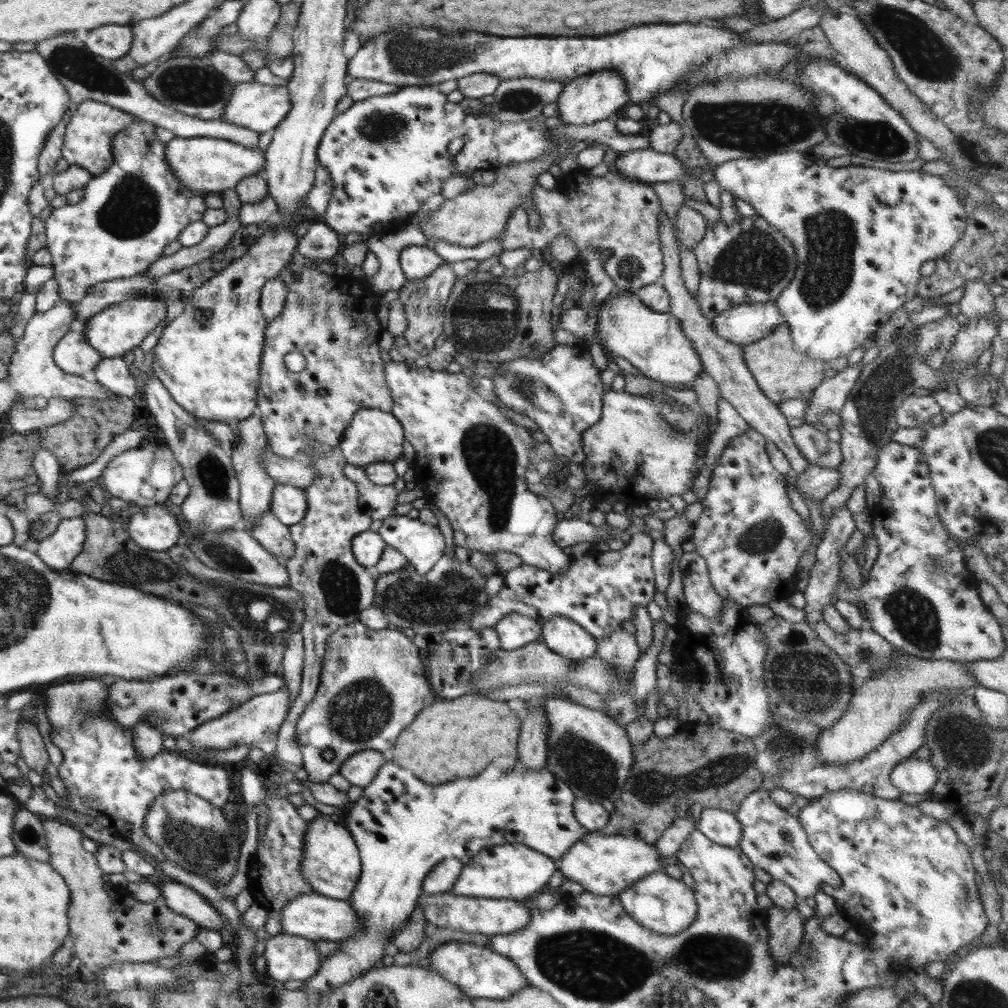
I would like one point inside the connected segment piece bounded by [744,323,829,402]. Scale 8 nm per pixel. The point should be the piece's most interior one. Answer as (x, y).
(781, 372)

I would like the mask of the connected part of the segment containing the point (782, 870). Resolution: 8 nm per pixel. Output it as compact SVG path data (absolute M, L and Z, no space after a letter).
M758 788L748 793L734 814L742 825L739 849L755 867L766 870L773 879L787 884L794 891L796 898L811 901L816 892L820 891L820 884L840 884L839 874L810 846L798 818L791 816L784 807L774 803L768 790Z

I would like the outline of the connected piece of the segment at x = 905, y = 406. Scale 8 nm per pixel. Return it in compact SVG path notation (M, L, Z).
M932 394L927 396L910 395L896 409L894 418L899 427L923 427L933 416L943 416L941 406Z

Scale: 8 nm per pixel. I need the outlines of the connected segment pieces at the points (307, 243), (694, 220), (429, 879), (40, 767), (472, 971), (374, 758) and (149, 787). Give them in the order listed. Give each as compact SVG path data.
M322 221L312 224L307 228L306 234L300 238L296 250L298 254L308 258L331 259L341 246L338 235Z
M683 204L678 210L677 218L678 230L676 230L675 239L680 241L682 249L693 252L708 230L708 222L700 212L689 208L686 204Z
M457 858L440 861L426 876L422 890L426 894L450 893L462 872L464 862Z
M22 721L18 732L20 736L20 752L24 762L29 768L36 770L38 774L42 775L46 770L49 755L39 730L36 729L34 723Z
M446 941L430 952L430 967L471 999L505 999L530 985L509 958L476 943Z
M380 751L356 752L340 766L339 773L353 785L365 787L374 780L376 773L389 760L389 755Z
M97 677L91 680L80 680L80 682L48 685L41 695L46 703L46 717L52 726L51 742L63 755L58 772L68 790L68 797L61 799L64 802L70 802L70 810L77 810L79 814L91 816L114 836L134 842L150 852L151 856L158 861L165 861L160 847L147 837L147 830L144 829L144 824L147 823L147 812L151 810L156 797L169 790L183 790L201 796L210 804L222 808L232 794L230 775L224 765L207 766L198 759L190 758L177 751L162 751L150 759L142 759L140 754L136 753L132 731L128 727L118 725L108 715L108 692L110 691L110 686L102 684Z

